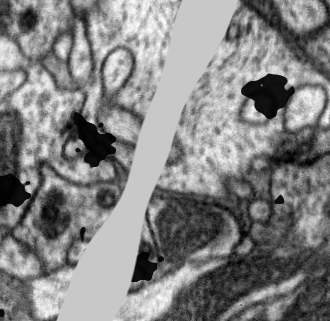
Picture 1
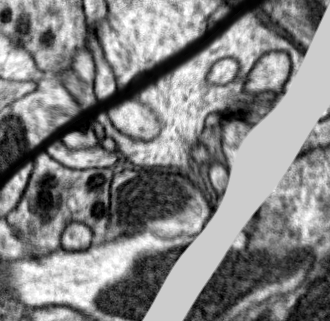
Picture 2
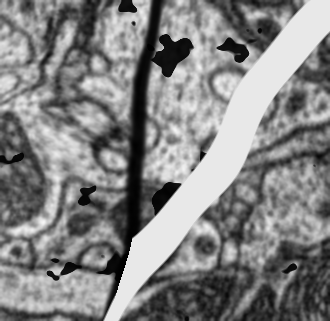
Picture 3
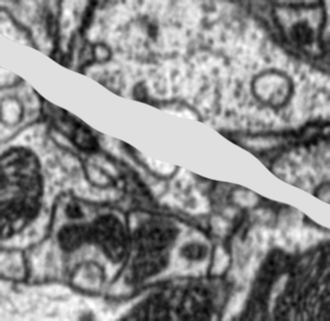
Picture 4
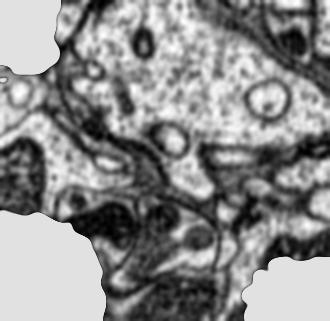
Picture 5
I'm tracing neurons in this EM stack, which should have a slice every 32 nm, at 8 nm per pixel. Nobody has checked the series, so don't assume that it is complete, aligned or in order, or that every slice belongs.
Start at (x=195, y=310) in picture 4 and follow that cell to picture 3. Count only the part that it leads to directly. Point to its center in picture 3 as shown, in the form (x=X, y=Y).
(x=173, y=320)

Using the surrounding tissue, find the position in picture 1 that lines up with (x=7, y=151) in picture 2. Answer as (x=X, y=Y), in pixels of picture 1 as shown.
(x=2, y=145)

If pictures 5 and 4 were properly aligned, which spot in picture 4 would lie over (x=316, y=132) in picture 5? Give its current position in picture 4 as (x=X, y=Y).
(x=321, y=123)

